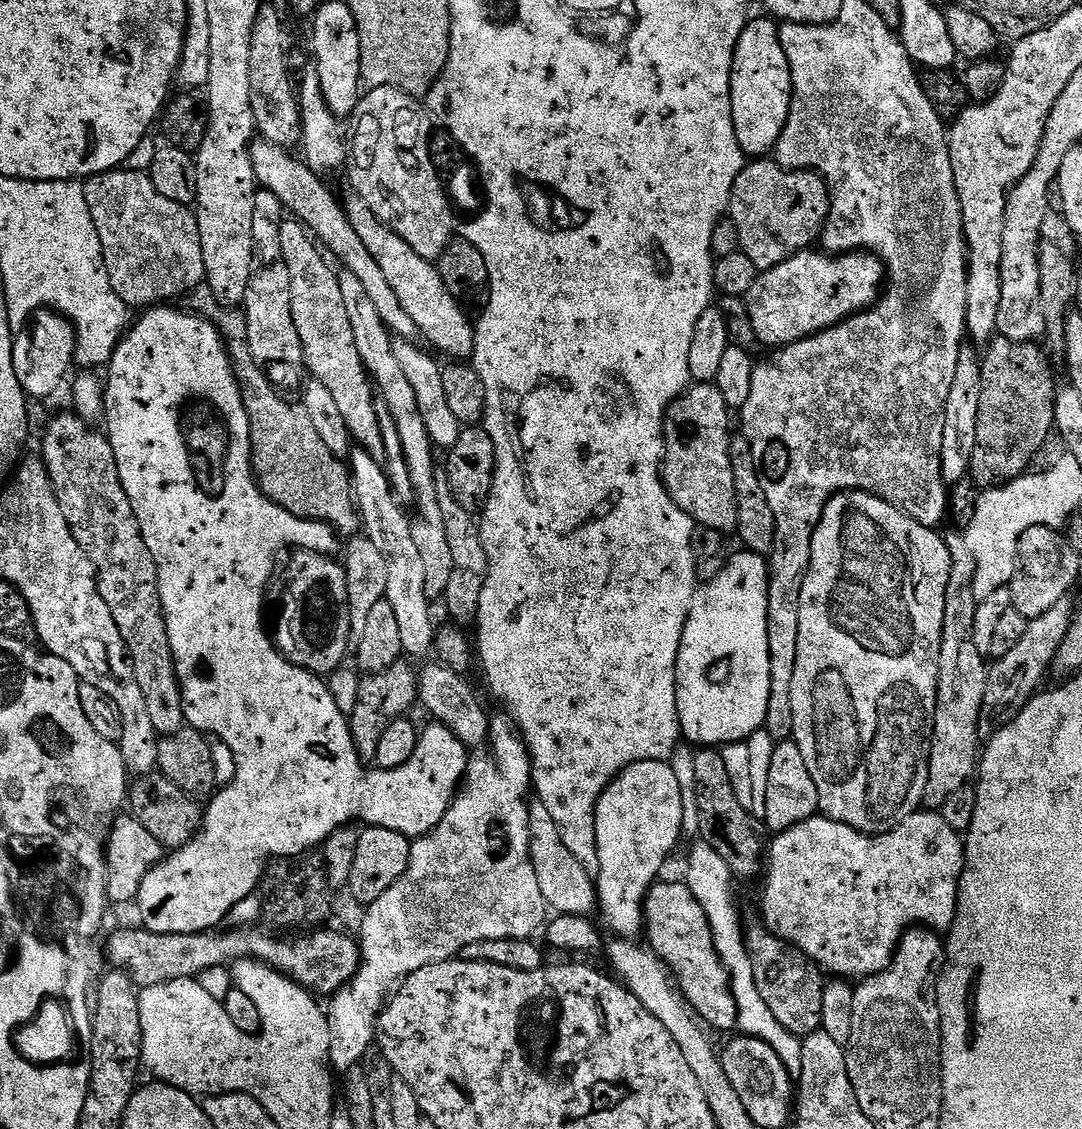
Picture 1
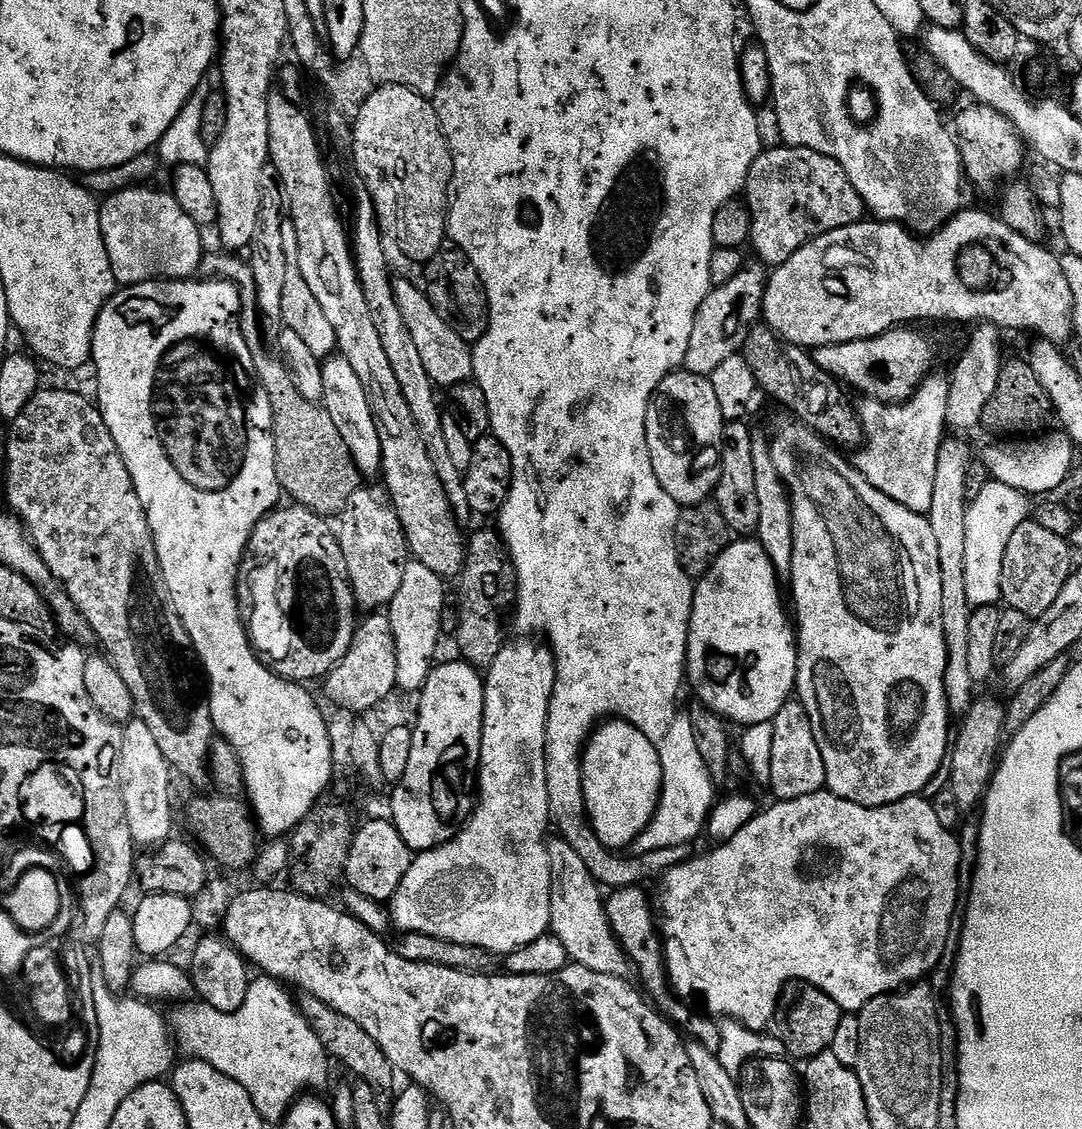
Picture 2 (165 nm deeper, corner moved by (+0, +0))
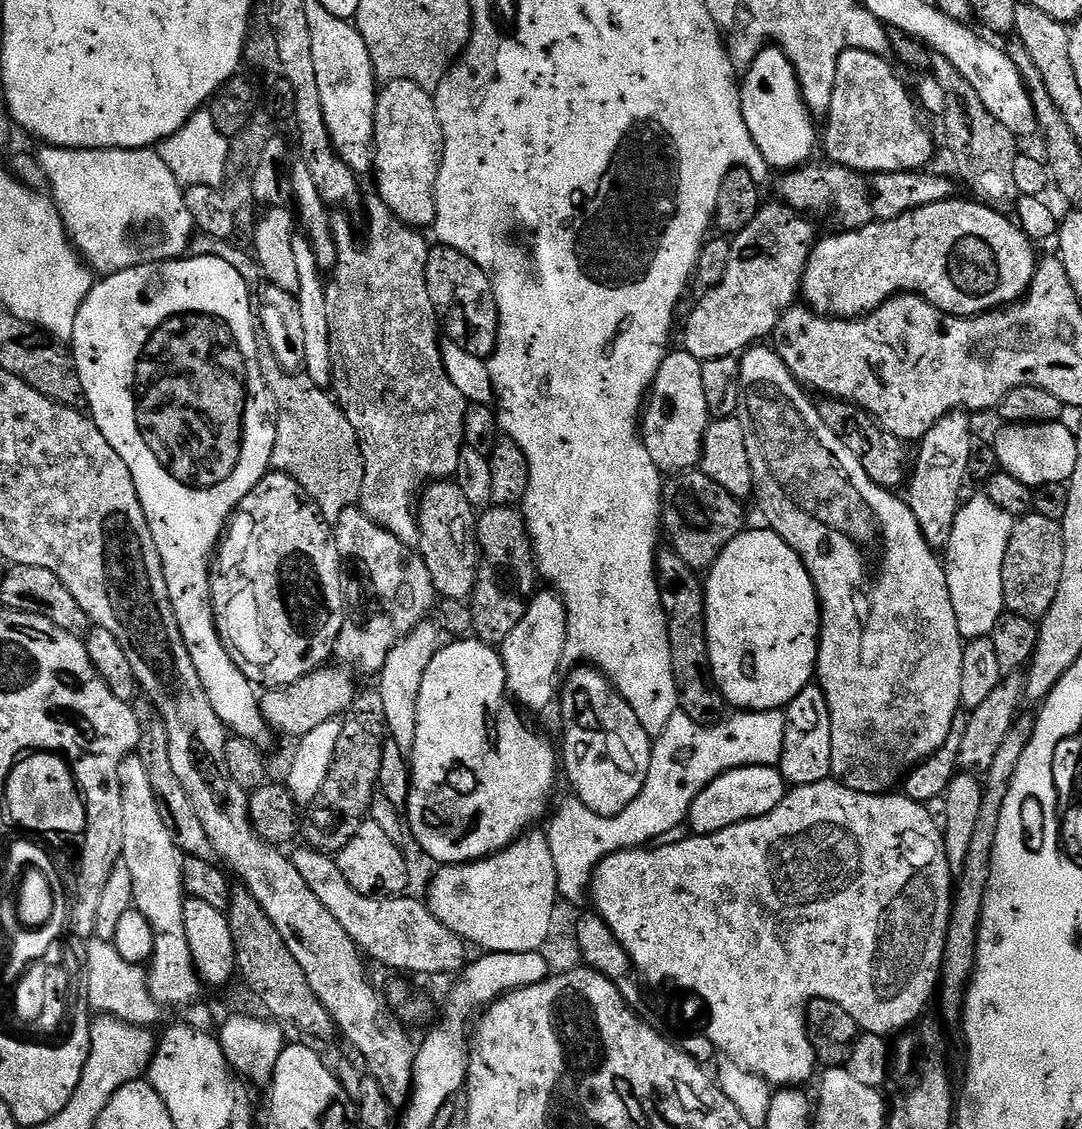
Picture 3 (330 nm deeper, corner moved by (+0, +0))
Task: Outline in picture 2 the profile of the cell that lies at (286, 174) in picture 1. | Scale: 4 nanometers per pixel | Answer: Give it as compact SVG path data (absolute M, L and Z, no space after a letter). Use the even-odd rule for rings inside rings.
M393 279L392 289L394 298L398 302L398 310L402 313L402 319L406 322L406 327L410 330L414 342L418 349L418 355L422 358L422 363L426 366L426 374L430 374L432 383L437 389L449 390L456 384L466 383L473 379L472 372L472 348L442 318L438 318L438 310L430 302L430 298L425 294L423 287L419 283L411 284L408 280Z

